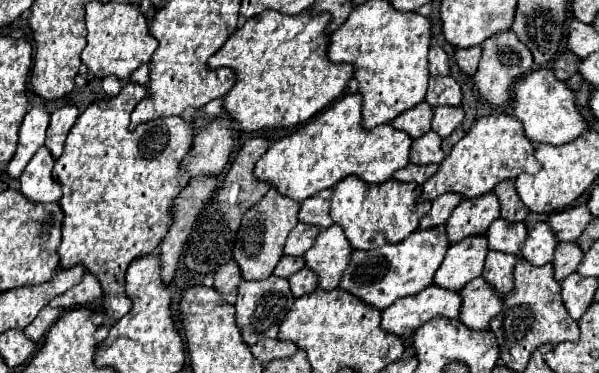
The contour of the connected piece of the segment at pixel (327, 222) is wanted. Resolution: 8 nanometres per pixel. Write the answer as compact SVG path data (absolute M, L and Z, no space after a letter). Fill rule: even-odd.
M326 189L324 193L318 193L316 197L312 197L312 201L302 201L298 211L298 221L306 225L316 225L320 229L330 227L332 225L332 219L328 213L330 195L332 195L332 189Z

